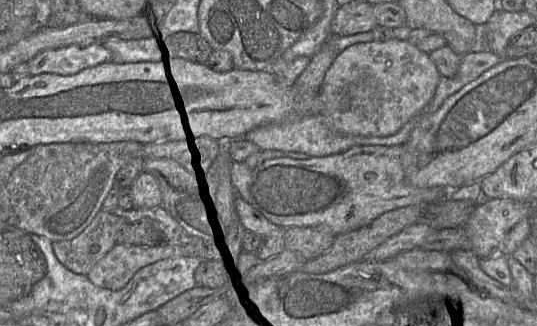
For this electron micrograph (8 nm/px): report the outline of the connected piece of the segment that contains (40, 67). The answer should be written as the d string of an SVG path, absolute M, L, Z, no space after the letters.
M100 44L88 46L70 45L57 49L48 49L38 53L29 64L29 75L51 73L73 75L83 69L109 62L110 52Z

